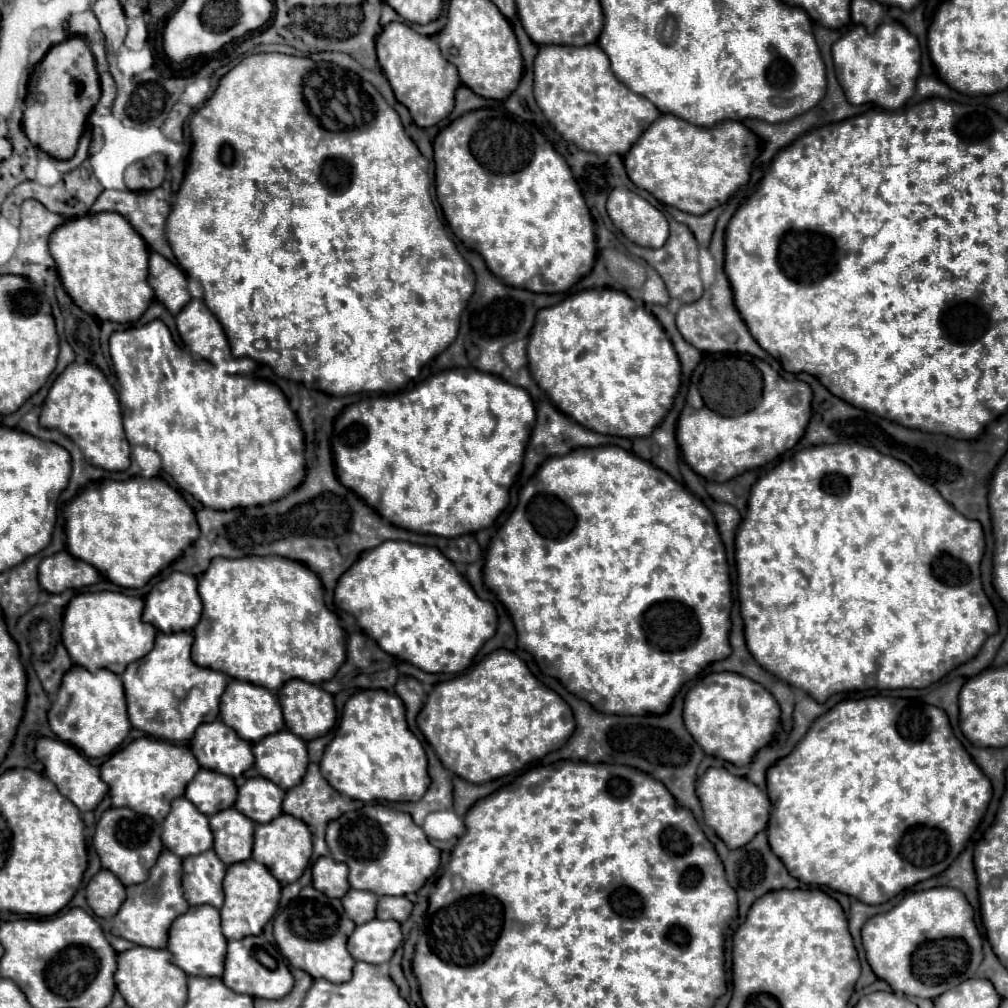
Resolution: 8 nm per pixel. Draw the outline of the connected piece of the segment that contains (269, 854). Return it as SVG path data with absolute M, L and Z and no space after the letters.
M283 813L279 817L275 817L273 821L255 827L253 859L263 863L273 873L273 877L277 877L281 883L293 883L303 875L305 867L309 865L311 851L313 851L311 833L309 833L307 825L303 821L297 821L295 817L289 817Z

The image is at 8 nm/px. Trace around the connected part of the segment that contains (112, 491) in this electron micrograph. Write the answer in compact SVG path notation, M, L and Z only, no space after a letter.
M159 477L93 483L63 507L63 517L67 551L93 565L115 585L133 589L143 587L199 537L193 509Z

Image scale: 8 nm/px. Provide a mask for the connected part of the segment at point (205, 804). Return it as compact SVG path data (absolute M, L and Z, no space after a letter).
M199 769L193 781L187 785L185 797L205 815L213 815L221 809L233 807L237 799L237 787L231 777L213 769Z

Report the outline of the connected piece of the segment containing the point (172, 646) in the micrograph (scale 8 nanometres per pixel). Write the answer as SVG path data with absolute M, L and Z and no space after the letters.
M159 633L155 647L143 657L127 665L121 675L129 721L133 727L167 741L189 741L197 725L217 719L219 697L227 685L225 673L213 673L191 661L193 633Z

